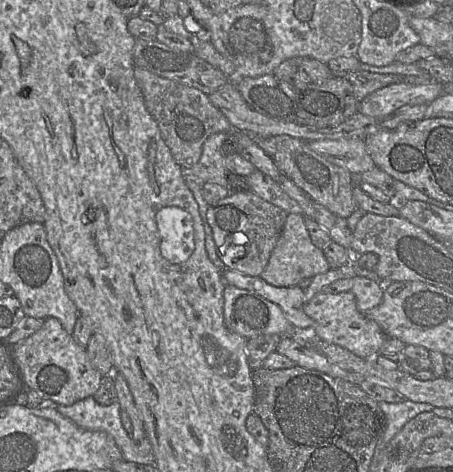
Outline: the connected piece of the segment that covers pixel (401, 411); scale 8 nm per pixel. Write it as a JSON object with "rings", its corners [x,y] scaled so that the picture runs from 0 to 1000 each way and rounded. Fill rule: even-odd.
{"rings":[[[892,847],[881,854],[834,852],[837,864],[850,881],[850,913],[830,943],[832,958],[841,958],[887,905],[925,875],[949,873],[956,860],[943,854],[916,854]]]}

